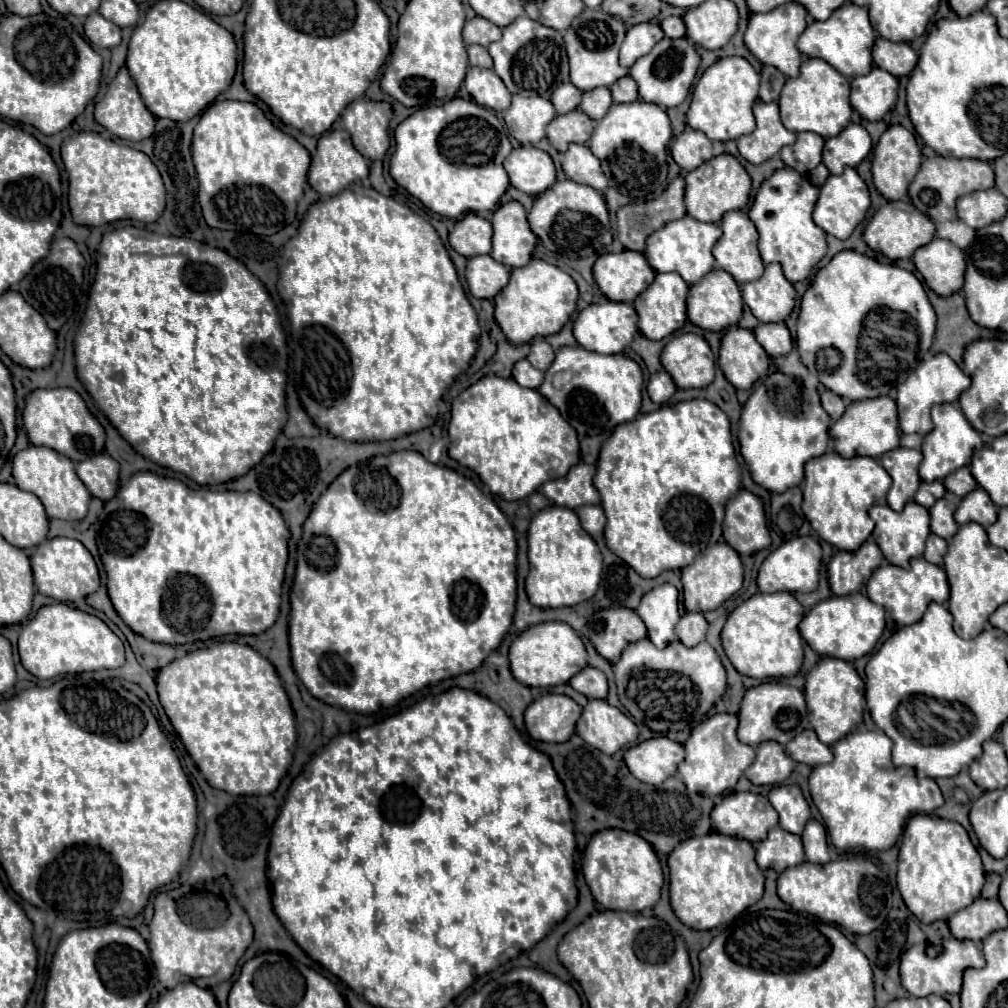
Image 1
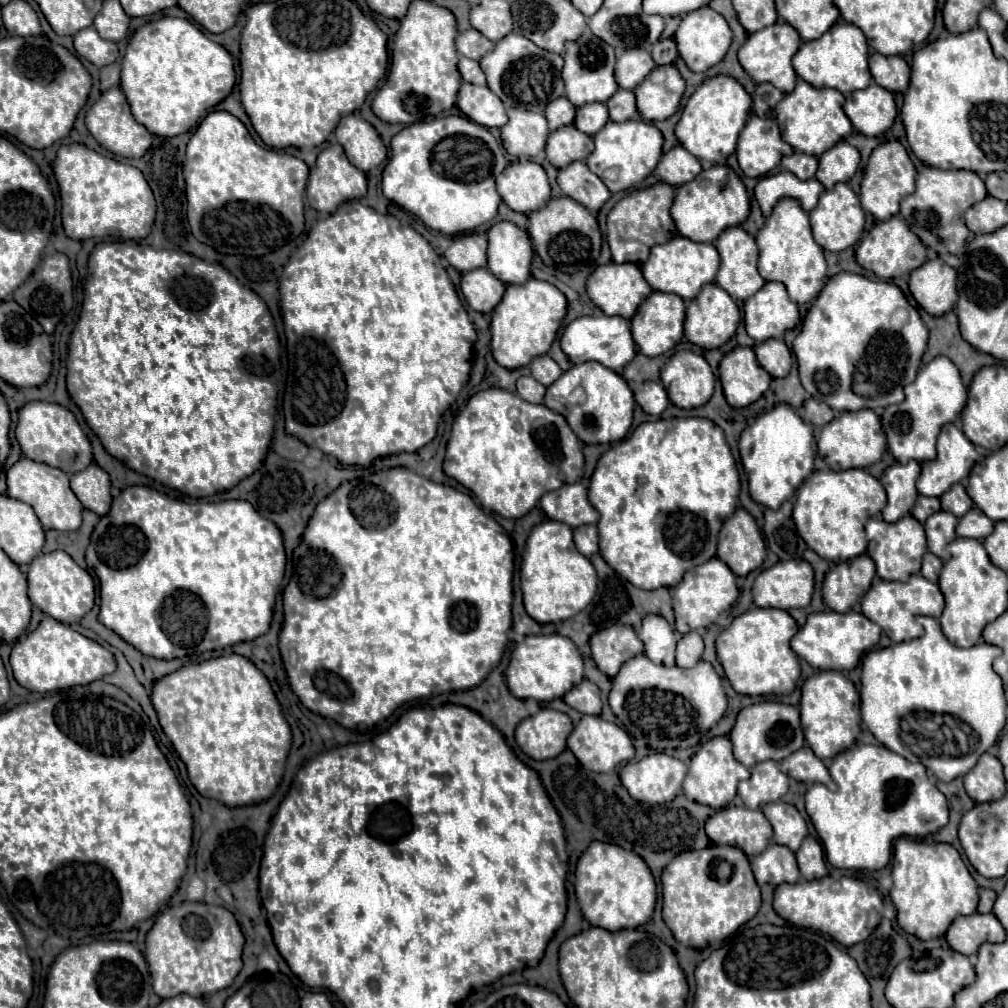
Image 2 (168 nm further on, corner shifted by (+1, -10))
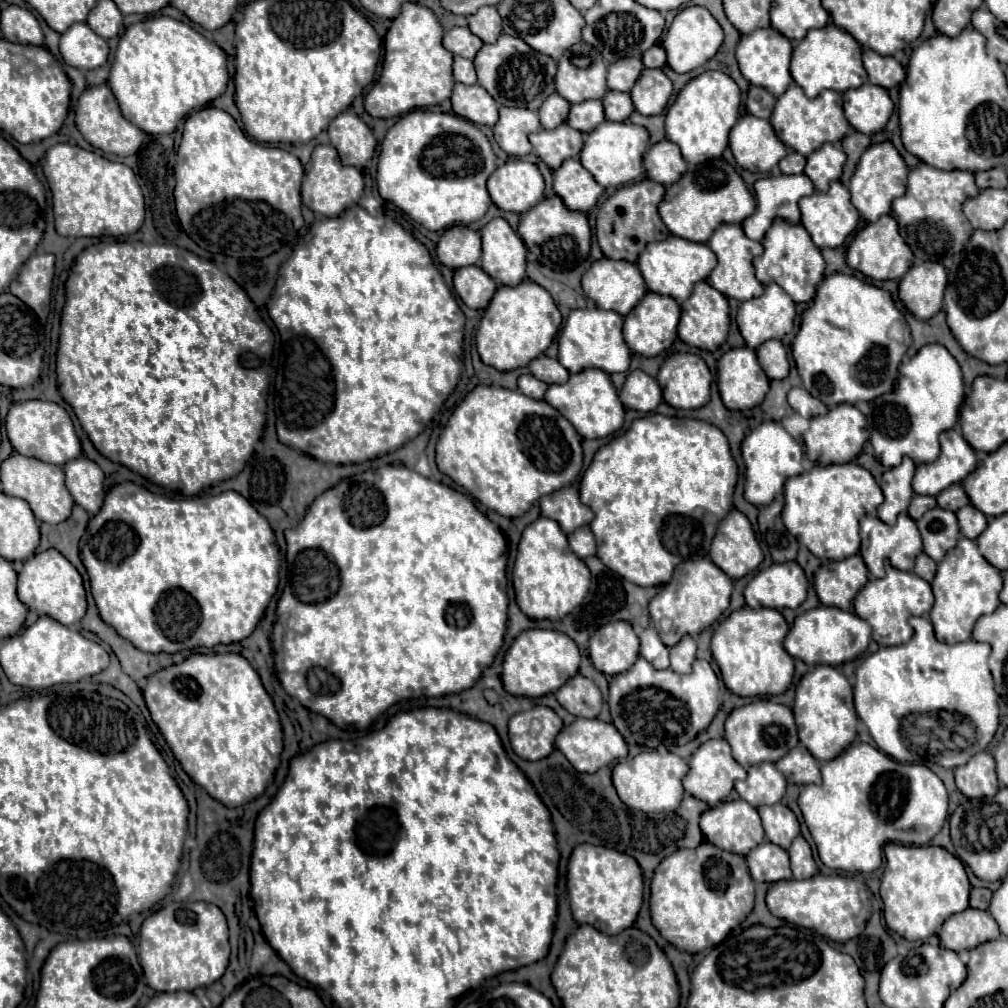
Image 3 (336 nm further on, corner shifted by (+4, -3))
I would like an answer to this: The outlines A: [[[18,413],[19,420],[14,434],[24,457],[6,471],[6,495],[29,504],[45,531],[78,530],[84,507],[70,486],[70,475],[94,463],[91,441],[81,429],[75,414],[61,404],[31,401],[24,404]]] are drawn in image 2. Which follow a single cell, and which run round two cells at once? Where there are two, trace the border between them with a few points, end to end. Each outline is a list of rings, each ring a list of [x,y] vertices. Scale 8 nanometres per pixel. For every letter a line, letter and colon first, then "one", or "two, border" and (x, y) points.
A: two, border (24, 457), (48, 463), (69, 475)

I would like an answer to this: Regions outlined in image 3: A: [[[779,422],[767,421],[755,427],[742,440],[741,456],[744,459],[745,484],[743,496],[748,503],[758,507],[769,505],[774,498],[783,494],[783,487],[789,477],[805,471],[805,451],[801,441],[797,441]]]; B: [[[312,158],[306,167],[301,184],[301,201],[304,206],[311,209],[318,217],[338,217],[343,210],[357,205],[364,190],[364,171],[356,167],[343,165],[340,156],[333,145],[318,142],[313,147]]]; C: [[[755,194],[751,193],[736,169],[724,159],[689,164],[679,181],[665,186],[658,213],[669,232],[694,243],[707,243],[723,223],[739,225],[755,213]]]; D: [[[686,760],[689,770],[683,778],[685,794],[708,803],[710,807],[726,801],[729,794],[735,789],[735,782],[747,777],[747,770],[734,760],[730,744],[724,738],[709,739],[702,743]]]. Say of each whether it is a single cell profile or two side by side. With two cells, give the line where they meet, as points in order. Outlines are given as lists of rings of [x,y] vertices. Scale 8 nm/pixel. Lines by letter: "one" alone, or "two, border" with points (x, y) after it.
A: one
B: one
C: one
D: one

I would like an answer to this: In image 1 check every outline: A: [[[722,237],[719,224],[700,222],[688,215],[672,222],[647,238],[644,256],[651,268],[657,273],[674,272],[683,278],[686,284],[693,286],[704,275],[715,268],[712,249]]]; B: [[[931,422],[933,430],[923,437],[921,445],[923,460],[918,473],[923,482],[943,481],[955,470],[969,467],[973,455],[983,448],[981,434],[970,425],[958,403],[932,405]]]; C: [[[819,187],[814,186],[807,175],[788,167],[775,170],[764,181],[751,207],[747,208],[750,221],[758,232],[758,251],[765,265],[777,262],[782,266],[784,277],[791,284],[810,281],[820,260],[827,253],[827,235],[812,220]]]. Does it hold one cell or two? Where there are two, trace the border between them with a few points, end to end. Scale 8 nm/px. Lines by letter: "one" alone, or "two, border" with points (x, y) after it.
A: one
B: one
C: one

